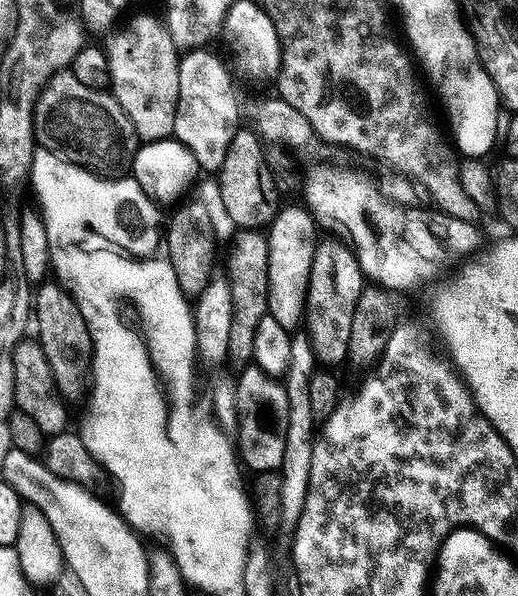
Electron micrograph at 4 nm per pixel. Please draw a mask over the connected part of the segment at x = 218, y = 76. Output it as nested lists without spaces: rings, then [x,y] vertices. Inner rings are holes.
[[[208,47],[186,51],[177,61],[179,94],[173,136],[195,158],[202,173],[216,173],[227,146],[239,127],[239,101],[232,96],[233,82],[225,64]]]

